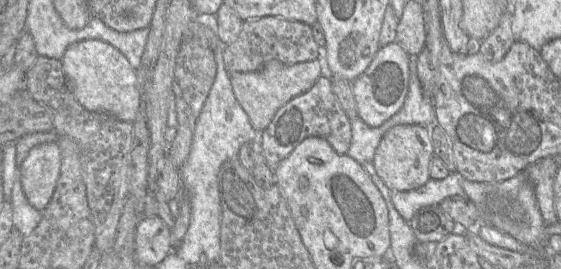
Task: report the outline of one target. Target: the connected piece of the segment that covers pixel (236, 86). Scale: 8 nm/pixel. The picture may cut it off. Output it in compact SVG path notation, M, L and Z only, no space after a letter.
M315 59L296 64L284 64L272 60L257 71L233 73L230 78L238 103L248 115L252 126L258 132L262 132L271 123L279 108L292 98L310 90L320 76L321 65Z

